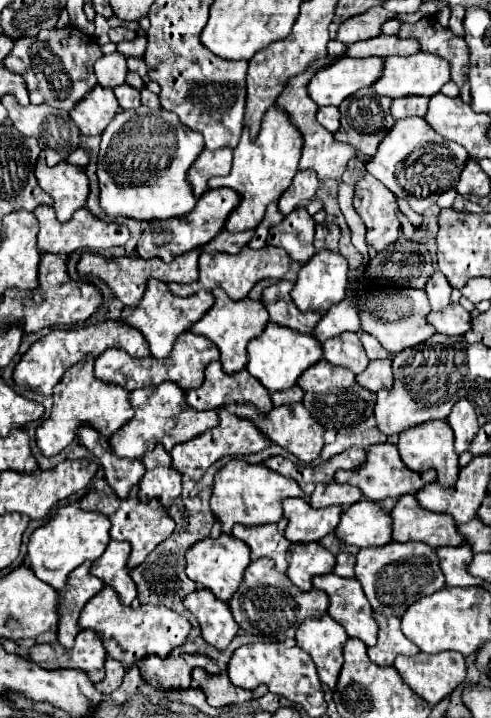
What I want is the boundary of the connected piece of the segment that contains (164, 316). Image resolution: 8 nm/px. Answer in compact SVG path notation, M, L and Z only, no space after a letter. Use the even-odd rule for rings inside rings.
M149 280L141 302L135 308L125 308L121 312L121 320L125 324L133 326L135 330L139 330L145 336L145 340L149 342L151 356L165 358L165 356L169 356L169 352L171 352L173 342L177 340L177 336L181 332L185 332L191 324L195 324L211 306L213 306L213 294L211 292L201 290L197 294L193 294L193 296L179 298L179 296L173 296L167 290L165 282L161 282L161 280Z

